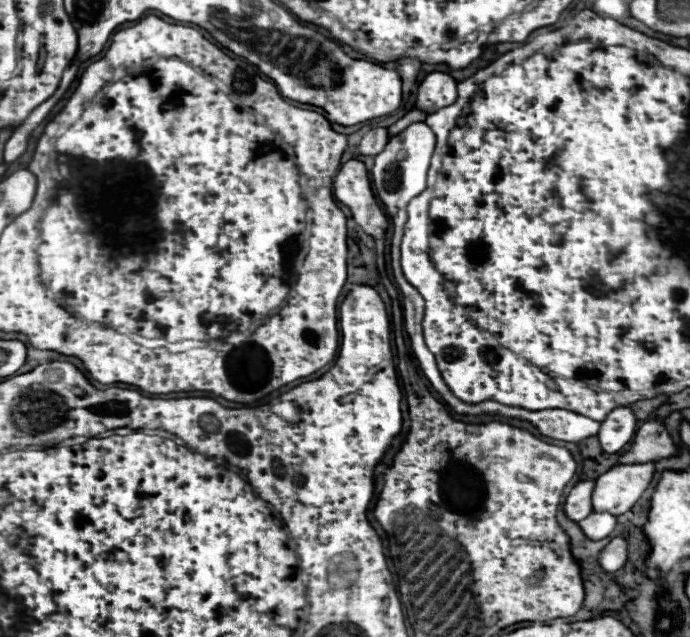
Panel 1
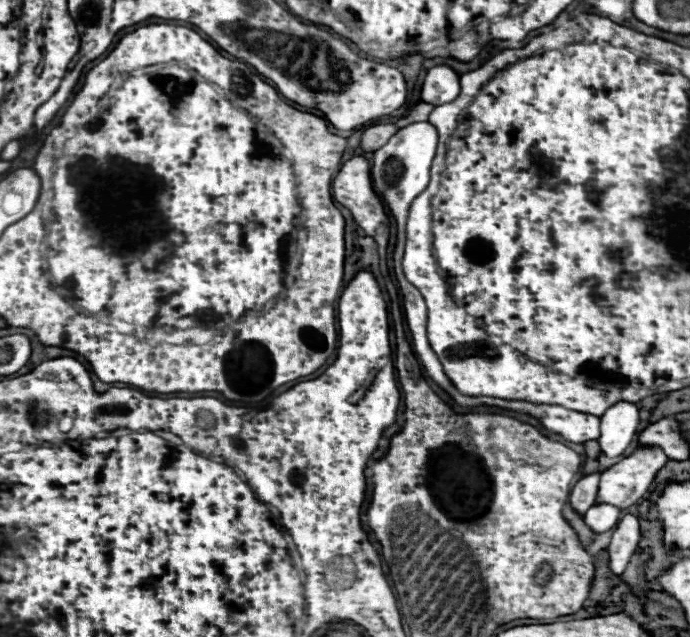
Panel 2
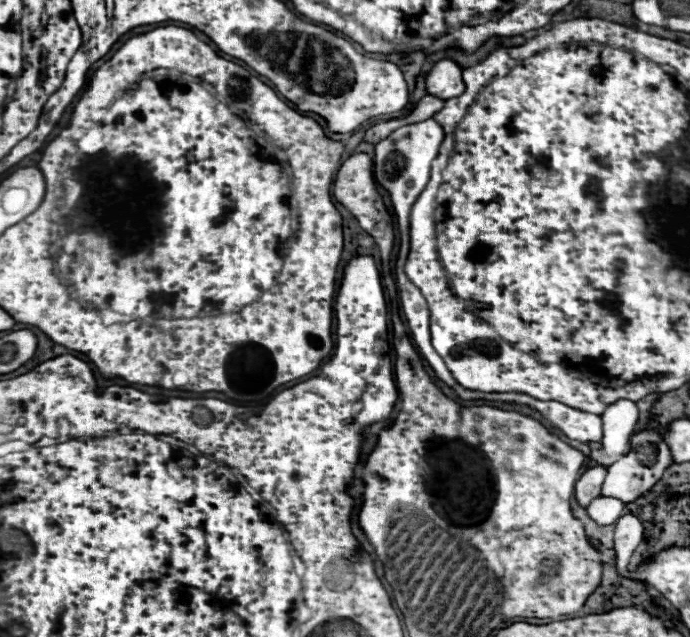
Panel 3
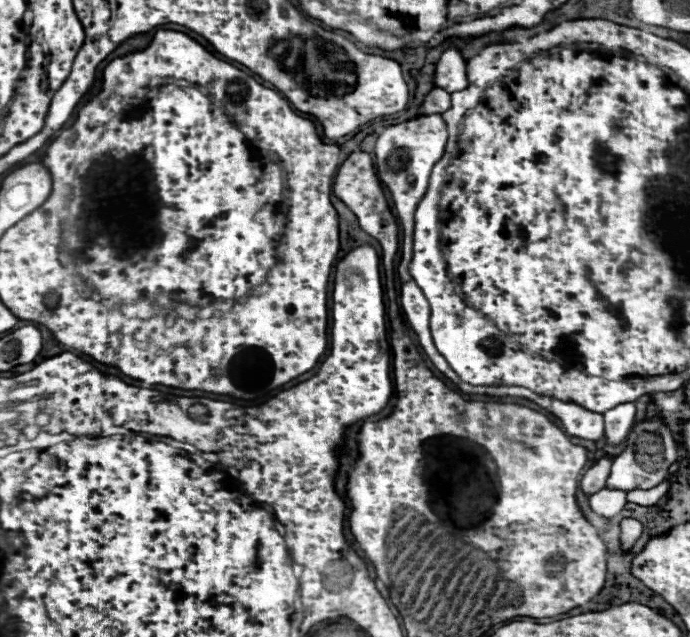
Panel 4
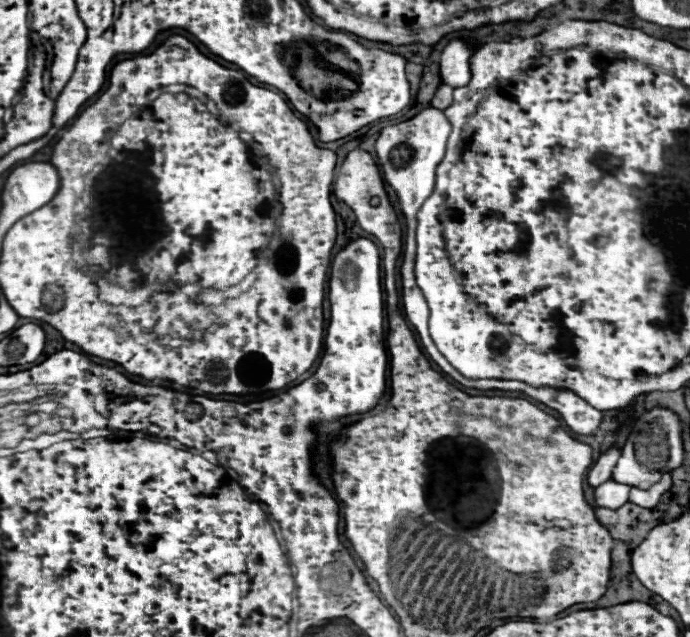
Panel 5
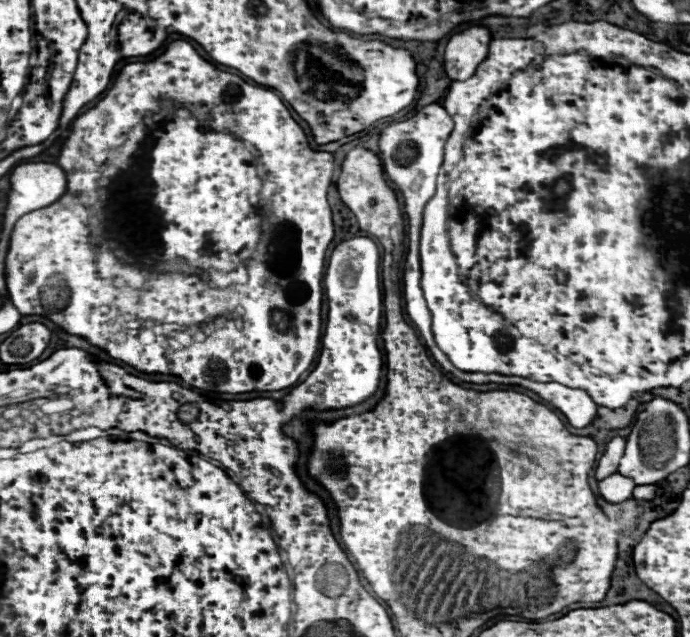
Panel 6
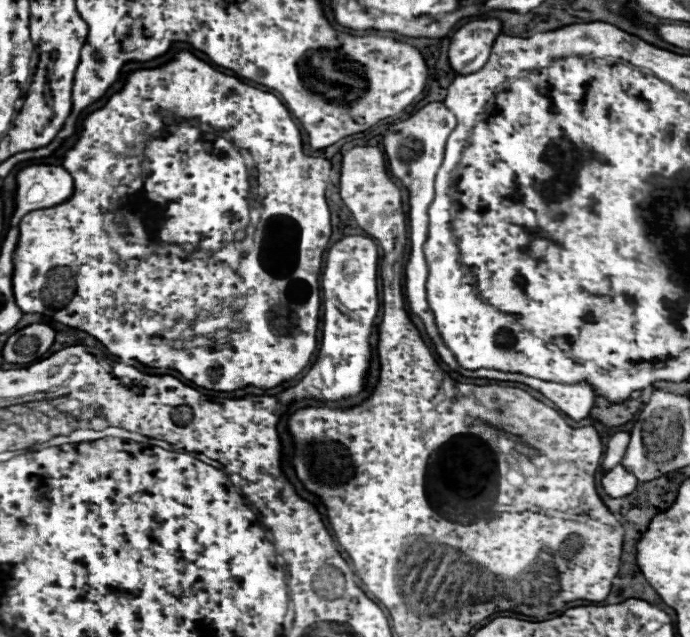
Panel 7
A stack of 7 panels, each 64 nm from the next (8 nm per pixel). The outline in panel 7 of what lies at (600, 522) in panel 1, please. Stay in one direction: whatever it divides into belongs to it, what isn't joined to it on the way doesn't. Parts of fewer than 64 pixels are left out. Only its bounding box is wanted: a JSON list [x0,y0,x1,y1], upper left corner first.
[602,464,638,498]

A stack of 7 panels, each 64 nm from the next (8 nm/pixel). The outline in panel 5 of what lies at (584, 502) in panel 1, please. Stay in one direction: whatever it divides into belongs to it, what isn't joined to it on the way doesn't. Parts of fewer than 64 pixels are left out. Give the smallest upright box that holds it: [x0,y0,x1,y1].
[588,446,620,488]

